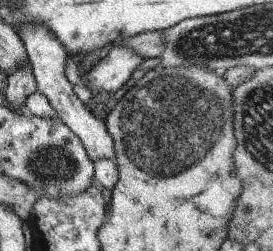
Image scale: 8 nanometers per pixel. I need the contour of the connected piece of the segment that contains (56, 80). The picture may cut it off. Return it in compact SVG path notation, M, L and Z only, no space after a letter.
M18 24L18 39L23 43L32 76L36 81L36 88L39 94L42 94L52 110L56 112L58 119L80 140L88 160L94 164L98 160L112 160L115 162L114 146L112 146L111 137L108 135L103 122L97 120L85 105L78 100L72 92L72 86L64 77L64 50L56 42L56 36L52 36L46 28L40 28L40 24Z

